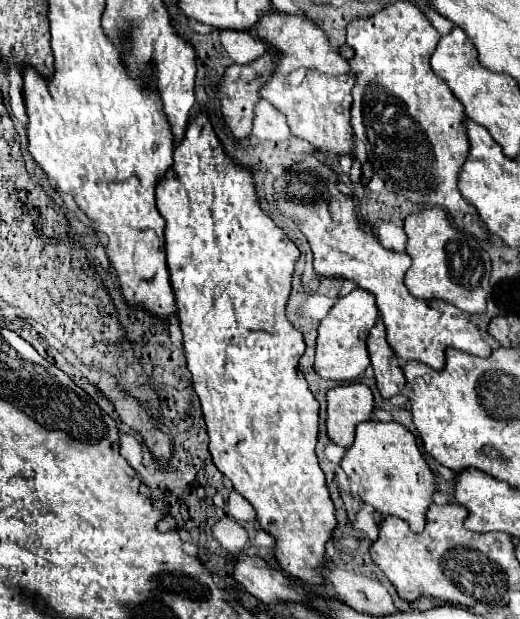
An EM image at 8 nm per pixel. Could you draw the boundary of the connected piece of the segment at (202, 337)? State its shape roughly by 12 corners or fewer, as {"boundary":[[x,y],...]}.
{"boundary":[[205,109],[157,183],[209,451],[323,583],[299,249]]}

